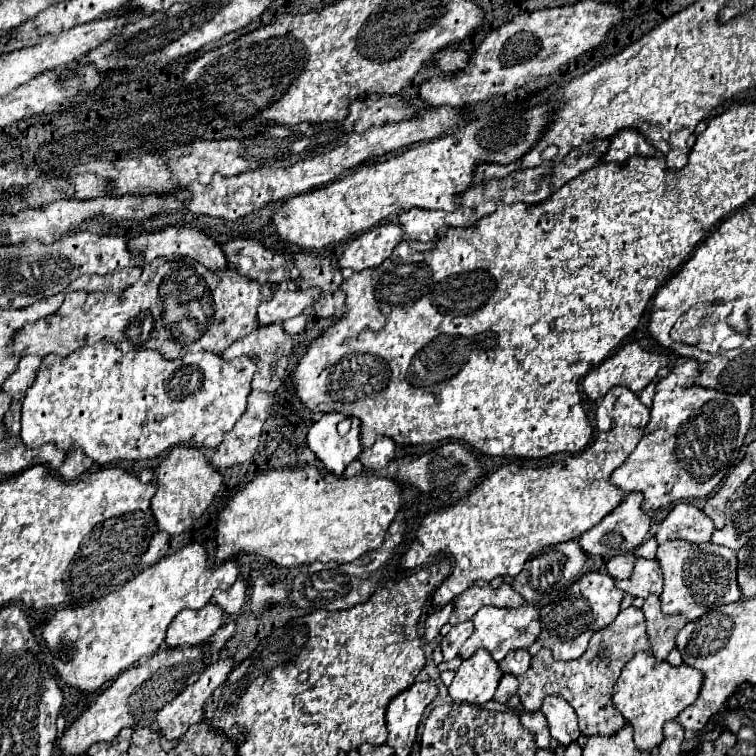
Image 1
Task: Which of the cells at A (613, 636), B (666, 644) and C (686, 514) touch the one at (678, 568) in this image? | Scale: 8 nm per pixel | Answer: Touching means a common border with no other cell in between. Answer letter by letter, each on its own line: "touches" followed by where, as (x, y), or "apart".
A: apart
B: touches (670, 614)
C: touches (685, 540)

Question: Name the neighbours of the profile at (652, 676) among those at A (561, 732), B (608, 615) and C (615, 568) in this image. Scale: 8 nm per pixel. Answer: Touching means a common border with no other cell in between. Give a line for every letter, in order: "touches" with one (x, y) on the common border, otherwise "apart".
A: apart
B: apart
C: apart

